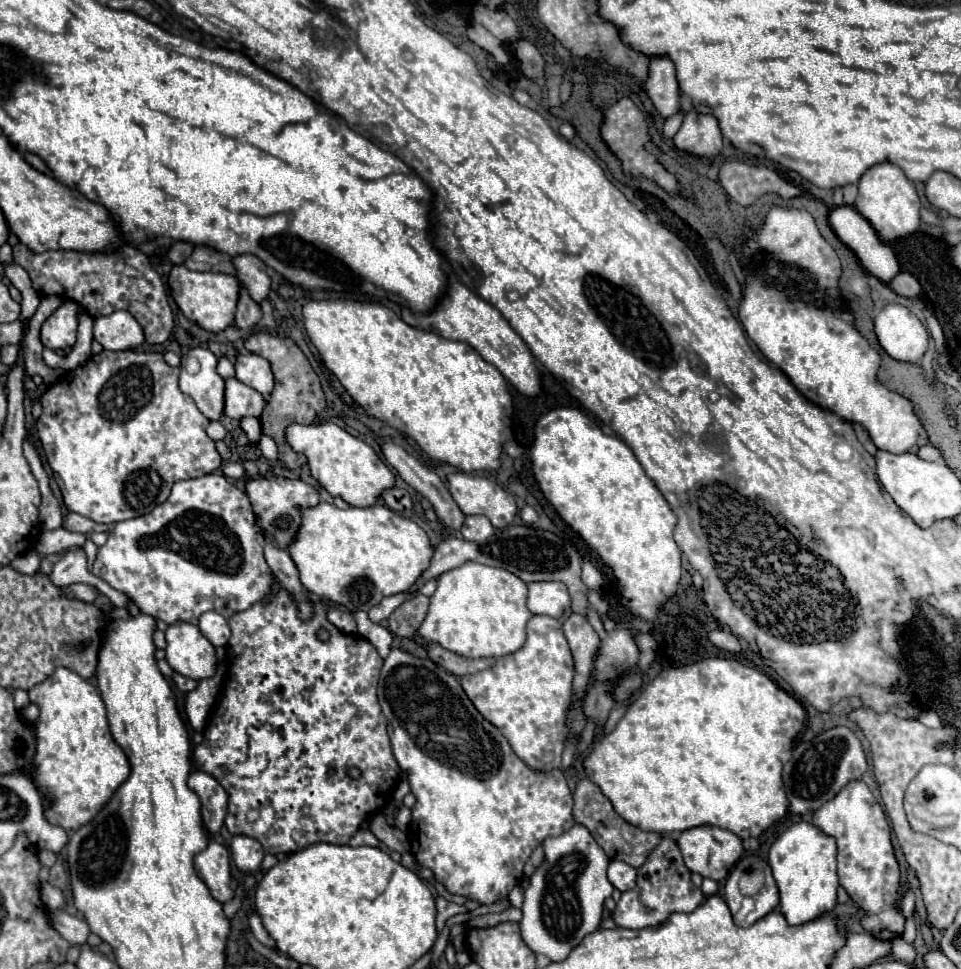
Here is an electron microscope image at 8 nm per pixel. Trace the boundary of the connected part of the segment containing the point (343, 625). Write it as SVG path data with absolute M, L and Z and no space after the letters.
M329 609L329 621L343 633L357 633L357 623L351 613L345 613L341 609Z

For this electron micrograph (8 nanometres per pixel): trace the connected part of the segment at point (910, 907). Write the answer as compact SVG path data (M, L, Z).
M907 887L903 899L901 899L901 913L905 917L911 917L915 913L915 893L911 891L911 887Z

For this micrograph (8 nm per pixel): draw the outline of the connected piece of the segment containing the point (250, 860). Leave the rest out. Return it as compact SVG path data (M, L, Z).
M237 835L231 841L231 855L233 855L233 861L239 871L253 873L261 867L265 853L263 853L263 847L259 845L259 841L245 837L245 835Z

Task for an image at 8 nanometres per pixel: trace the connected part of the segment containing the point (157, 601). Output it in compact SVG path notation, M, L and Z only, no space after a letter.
M201 475L195 479L177 481L165 503L157 505L151 513L127 521L119 521L103 547L99 547L93 575L107 581L113 589L131 597L131 601L147 615L165 621L167 625L177 621L189 621L197 625L197 619L205 611L217 611L225 619L249 609L261 601L273 583L273 573L263 557L261 537L255 527L255 515L245 491L231 485L223 475Z

